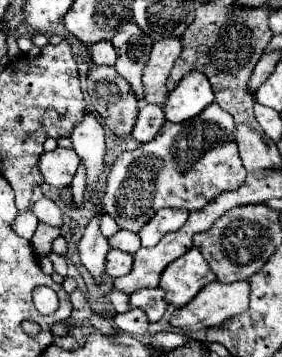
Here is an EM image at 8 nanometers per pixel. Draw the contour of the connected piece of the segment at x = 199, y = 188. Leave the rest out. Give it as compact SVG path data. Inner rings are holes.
M211 103L199 117L195 117L195 121L185 121L183 125L165 123L155 135L155 139L151 139L145 145L139 145L133 151L121 153L113 161L107 173L105 189L101 191L99 197L101 213L111 215L117 221L119 229L129 229L133 233L139 233L141 227L151 219L151 213L163 207L181 207L187 211L195 211L203 209L203 205L207 205L207 201L211 201L211 197L219 195L221 191L239 189L245 183L247 171L241 163L235 141L231 141L233 135L235 135L233 117L227 111L219 109L215 103Z

